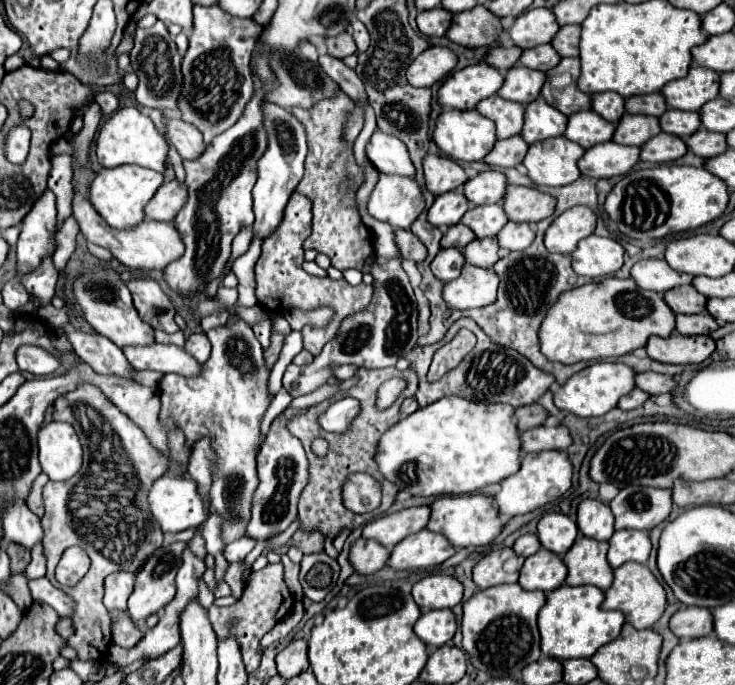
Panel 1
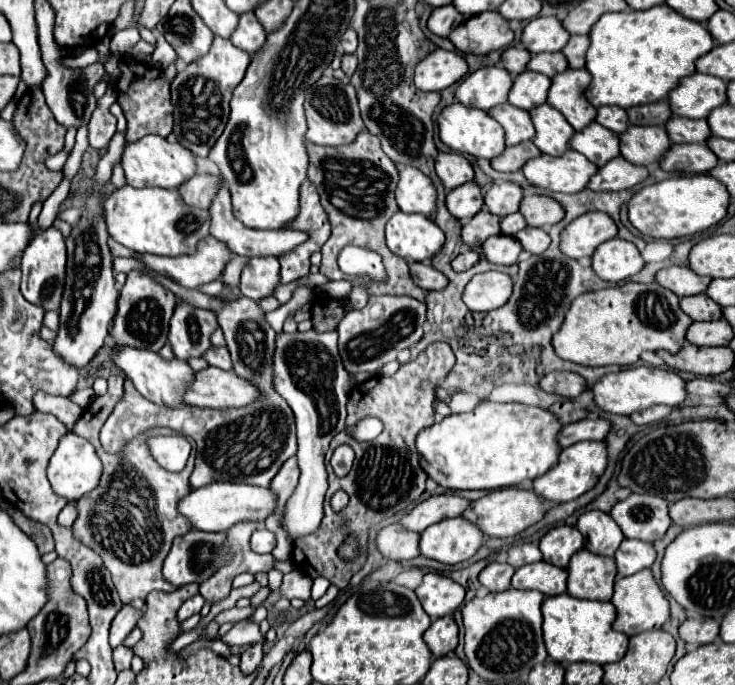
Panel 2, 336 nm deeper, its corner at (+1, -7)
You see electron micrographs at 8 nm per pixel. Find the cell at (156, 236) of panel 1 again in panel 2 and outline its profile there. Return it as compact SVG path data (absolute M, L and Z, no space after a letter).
M207 237L199 241L199 249L195 255L183 255L183 257L143 255L143 261L153 271L181 283L187 289L195 289L199 285L223 277L225 265L231 261L231 251L215 237Z

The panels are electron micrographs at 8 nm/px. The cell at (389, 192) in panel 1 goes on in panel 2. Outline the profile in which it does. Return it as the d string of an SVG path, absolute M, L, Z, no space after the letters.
M395 213L387 221L387 247L407 259L407 261L427 261L433 259L443 247L445 235L435 225L433 219L427 219L419 213Z

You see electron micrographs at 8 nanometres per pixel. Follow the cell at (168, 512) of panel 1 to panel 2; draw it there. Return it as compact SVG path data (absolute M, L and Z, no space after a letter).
M211 483L207 487L191 491L181 503L179 513L185 515L195 529L203 531L227 531L241 521L263 523L277 509L277 497L271 487L257 487L245 483Z

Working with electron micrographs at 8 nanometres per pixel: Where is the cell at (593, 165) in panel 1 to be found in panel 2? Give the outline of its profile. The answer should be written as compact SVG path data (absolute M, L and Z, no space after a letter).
M615 157L611 163L601 167L589 181L591 191L623 191L631 189L637 183L647 179L647 167L641 165L631 165L623 157Z

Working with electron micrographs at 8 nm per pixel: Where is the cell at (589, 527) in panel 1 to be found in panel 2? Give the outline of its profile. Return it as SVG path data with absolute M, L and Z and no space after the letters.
M603 511L583 513L577 521L577 529L585 537L585 549L603 557L613 557L625 539L615 519Z

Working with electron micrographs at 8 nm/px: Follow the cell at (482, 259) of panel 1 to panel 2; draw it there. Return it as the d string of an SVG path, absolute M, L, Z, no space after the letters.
M493 235L483 243L483 257L495 265L515 265L523 247L515 237L509 235Z

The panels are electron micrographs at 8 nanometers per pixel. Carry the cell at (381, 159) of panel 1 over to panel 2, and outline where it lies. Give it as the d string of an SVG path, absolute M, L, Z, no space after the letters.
M403 167L397 185L397 203L403 213L421 213L433 217L437 211L437 189L433 181L415 167Z

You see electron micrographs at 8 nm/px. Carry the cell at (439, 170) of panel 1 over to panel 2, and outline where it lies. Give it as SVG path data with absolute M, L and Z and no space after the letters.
M439 153L435 161L435 171L447 191L473 179L471 163L459 153Z

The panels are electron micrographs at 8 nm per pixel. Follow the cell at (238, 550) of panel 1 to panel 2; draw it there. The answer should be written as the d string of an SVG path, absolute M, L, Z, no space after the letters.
M259 527L259 529L255 529L253 531L253 535L251 535L251 549L255 551L255 553L271 553L273 549L275 549L275 533L273 531L269 531L269 529L265 529L265 527Z

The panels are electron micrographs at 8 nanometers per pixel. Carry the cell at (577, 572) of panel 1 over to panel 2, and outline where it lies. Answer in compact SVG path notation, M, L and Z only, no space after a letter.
M581 549L571 557L567 567L569 583L567 593L579 599L611 601L615 581L615 559L599 557L587 549Z

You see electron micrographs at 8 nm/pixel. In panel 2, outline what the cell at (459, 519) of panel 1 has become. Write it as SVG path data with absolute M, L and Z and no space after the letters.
M505 487L505 489L487 493L479 501L473 501L469 505L469 509L463 513L463 517L473 521L475 525L479 525L479 529L483 529L483 533L487 537L515 537L517 533L525 531L527 527L531 527L543 519L543 513L545 513L543 503L545 503L543 497L539 497L533 491L525 491L519 487Z

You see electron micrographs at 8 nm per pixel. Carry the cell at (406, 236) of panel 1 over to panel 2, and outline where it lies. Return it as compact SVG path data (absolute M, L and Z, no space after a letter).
M409 263L411 269L411 277L413 281L427 291L441 291L447 287L447 277L443 273L439 273L435 267L431 267L429 263Z

